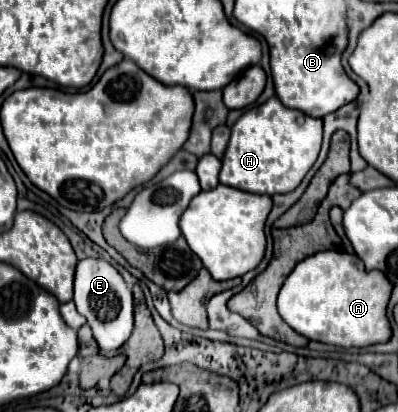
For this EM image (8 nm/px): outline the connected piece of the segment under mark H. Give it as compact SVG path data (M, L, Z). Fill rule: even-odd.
M277 96L247 110L231 128L231 140L223 156L221 184L253 194L293 192L315 164L323 138L321 118L311 118L299 110L285 108Z

